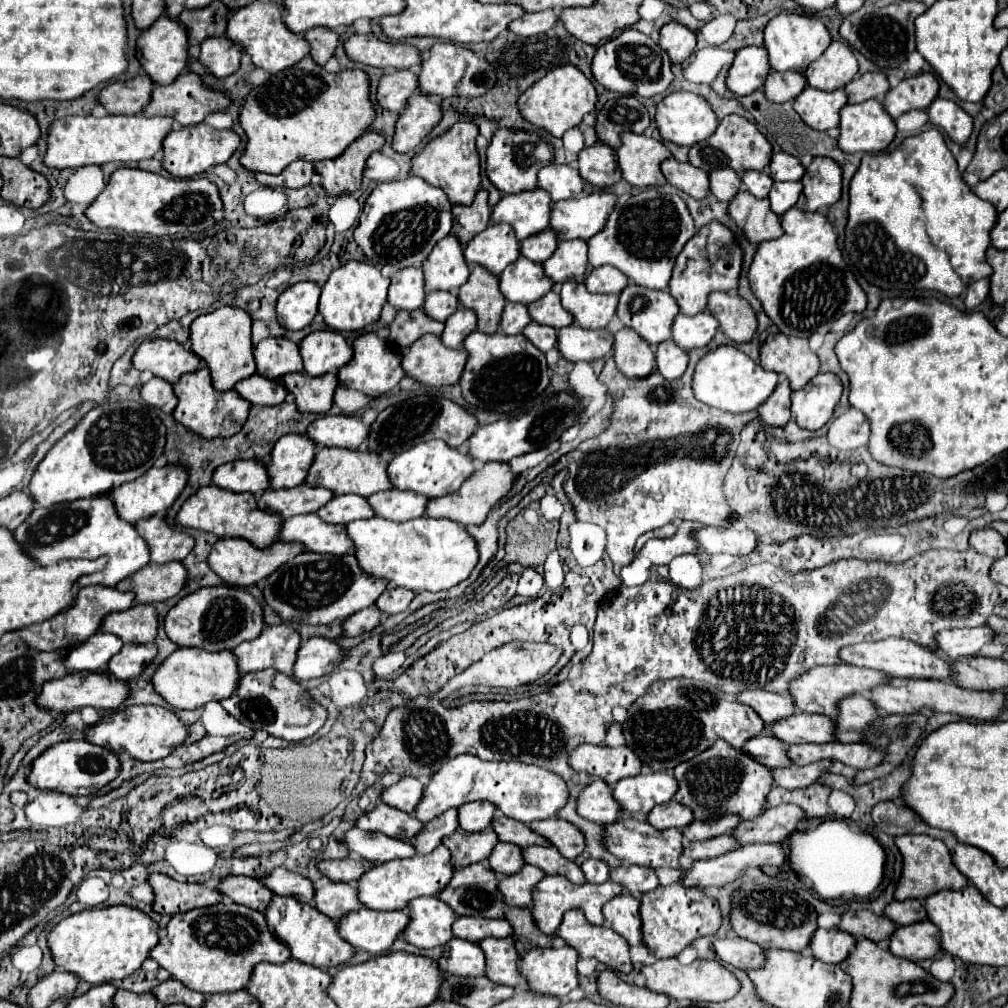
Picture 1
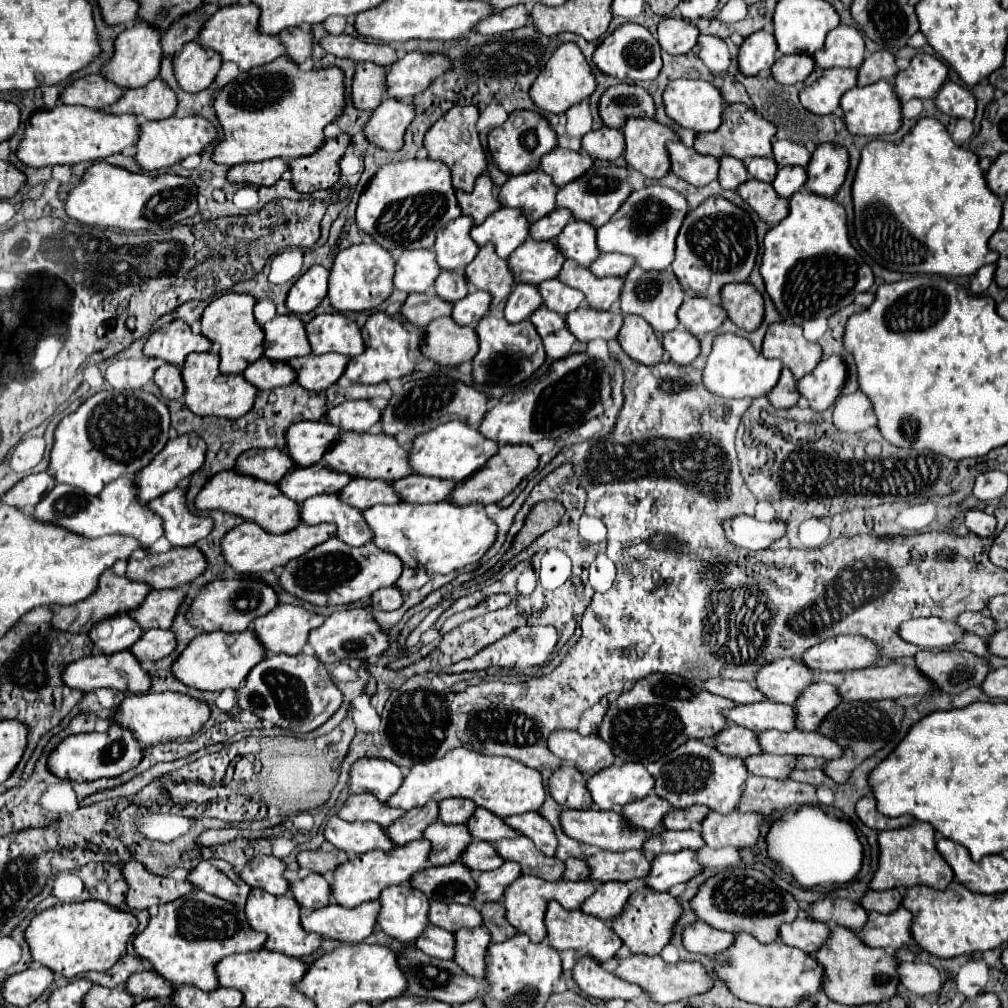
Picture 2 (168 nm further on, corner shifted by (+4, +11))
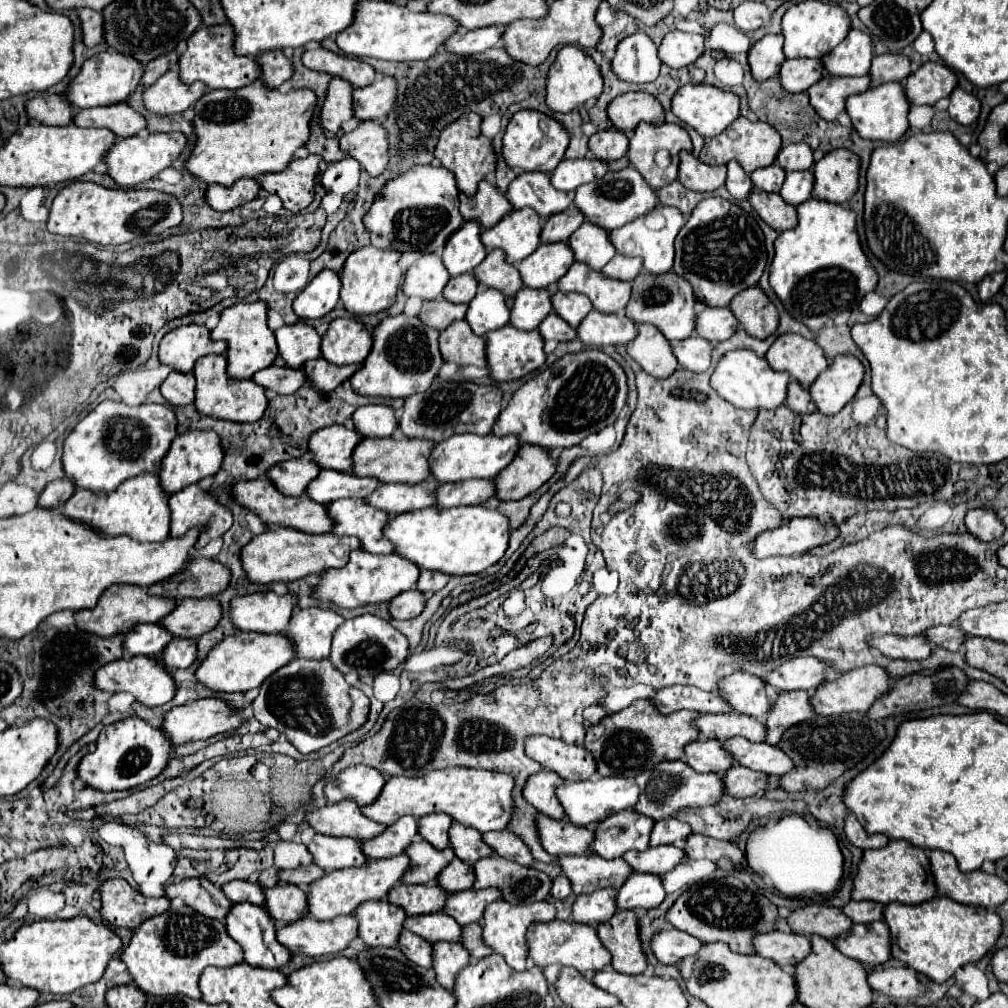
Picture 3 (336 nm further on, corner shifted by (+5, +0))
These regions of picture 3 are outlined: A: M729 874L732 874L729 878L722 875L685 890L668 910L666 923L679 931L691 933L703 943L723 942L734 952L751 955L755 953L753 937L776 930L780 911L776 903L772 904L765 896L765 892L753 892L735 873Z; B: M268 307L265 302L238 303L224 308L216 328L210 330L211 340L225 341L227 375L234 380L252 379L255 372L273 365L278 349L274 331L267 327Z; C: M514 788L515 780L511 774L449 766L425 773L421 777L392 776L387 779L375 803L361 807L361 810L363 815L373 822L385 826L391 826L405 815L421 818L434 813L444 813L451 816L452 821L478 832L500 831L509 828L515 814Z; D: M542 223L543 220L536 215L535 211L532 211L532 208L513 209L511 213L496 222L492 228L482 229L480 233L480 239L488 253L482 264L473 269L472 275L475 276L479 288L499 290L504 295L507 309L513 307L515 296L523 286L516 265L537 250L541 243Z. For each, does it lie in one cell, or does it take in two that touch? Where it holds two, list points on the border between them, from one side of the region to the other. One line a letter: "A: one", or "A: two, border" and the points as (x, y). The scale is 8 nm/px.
A: one
B: one
C: one
D: two, border (488, 252), (498, 248), (503, 253), (504, 259), (515, 265)

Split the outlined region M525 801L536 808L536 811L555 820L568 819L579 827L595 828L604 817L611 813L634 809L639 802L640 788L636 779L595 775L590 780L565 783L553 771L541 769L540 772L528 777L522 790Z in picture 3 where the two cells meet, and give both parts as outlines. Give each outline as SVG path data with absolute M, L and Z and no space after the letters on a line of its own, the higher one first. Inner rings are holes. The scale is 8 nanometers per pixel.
M541 769L540 772L528 777L522 796L525 801L536 808L536 811L555 820L566 819L563 807L556 799L556 788L564 784L565 780L553 771Z
M595 775L590 780L575 783L564 783L556 788L556 799L563 807L564 813L572 824L579 827L595 828L604 817L611 816L611 813L627 809L634 809L639 802L640 788L636 779Z

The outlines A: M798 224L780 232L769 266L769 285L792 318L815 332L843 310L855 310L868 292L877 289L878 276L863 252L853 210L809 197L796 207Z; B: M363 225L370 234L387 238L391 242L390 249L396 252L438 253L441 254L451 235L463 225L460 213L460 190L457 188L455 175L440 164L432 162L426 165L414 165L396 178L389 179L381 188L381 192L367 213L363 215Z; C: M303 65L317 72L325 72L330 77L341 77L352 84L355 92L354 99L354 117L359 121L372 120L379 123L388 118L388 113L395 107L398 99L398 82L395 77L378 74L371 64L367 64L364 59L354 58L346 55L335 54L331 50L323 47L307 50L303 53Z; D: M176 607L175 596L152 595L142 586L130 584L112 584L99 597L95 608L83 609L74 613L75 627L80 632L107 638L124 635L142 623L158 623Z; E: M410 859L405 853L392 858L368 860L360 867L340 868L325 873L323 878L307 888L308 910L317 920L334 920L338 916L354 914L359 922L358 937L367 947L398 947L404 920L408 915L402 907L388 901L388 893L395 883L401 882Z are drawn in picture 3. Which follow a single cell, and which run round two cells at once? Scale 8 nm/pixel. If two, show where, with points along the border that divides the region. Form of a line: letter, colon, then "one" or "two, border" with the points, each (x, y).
A: one
B: one
C: two, border (379, 74), (372, 82), (355, 89)
D: one
E: two, border (387, 899), (379, 898), (364, 901), (354, 913)

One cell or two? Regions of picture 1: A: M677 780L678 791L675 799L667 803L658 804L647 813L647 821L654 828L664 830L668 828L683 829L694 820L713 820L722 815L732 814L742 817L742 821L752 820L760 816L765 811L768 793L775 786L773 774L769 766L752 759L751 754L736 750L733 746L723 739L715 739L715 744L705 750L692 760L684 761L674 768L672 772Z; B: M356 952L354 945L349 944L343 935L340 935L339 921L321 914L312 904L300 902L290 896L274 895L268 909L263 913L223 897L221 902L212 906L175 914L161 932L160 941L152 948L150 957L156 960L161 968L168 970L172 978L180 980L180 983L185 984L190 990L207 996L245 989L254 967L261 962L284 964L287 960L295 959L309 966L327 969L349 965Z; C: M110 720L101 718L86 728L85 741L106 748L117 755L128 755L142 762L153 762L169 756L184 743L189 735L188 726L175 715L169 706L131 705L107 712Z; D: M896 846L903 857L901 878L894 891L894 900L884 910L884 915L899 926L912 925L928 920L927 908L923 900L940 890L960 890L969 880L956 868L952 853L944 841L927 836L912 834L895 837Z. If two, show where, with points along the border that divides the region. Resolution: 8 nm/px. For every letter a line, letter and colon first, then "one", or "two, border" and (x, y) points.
A: two, border (675, 798), (687, 806), (695, 818)
B: two, border (264, 913), (268, 926), (287, 947), (291, 958)
C: one
D: two, border (894, 899), (916, 898), (922, 901)

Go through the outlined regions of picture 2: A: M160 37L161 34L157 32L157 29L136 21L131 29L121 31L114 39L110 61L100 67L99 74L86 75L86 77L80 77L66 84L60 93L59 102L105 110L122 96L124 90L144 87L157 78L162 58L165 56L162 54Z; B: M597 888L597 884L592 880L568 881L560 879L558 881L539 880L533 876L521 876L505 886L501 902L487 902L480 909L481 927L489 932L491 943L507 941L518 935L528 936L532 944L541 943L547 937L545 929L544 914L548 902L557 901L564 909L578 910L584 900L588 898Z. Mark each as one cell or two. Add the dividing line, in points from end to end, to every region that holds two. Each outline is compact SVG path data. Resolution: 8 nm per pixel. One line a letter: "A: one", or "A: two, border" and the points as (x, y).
A: two, border (99, 74), (107, 81), (109, 80), (125, 89)
B: two, border (501, 902), (501, 906), (504, 909), (504, 919), (517, 933)

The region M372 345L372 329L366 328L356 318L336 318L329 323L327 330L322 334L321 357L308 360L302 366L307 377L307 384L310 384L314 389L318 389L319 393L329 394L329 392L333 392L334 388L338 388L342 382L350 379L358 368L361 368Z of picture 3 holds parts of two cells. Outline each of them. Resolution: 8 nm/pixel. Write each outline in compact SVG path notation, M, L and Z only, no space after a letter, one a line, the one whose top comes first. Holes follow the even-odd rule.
M336 318L322 334L321 357L336 366L362 364L372 345L372 329L356 318Z
M324 358L308 360L303 364L302 369L307 377L307 384L318 389L319 393L329 394L334 388L338 388L342 382L350 379L362 364L350 364L346 366L336 366L327 362Z

